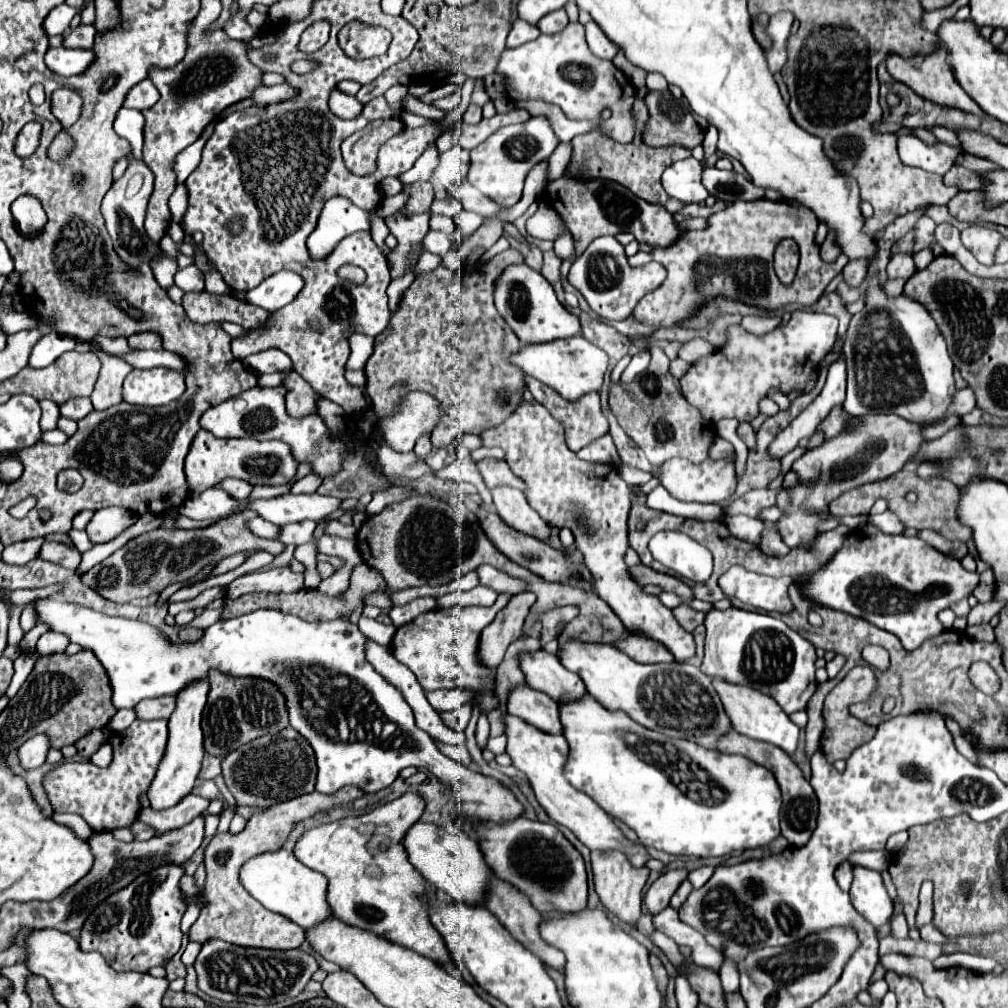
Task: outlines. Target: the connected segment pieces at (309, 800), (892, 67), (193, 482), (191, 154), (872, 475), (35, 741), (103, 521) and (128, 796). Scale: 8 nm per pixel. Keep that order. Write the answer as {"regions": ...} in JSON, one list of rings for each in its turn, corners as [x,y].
{"regions":[[[[343,787],[335,795],[323,795],[323,793],[307,793],[299,795],[295,799],[275,803],[263,811],[257,811],[247,821],[247,827],[241,833],[217,833],[209,845],[205,847],[205,885],[203,885],[203,899],[205,907],[201,909],[199,919],[189,929],[189,939],[203,943],[211,937],[223,939],[233,945],[243,947],[261,947],[261,949],[295,949],[301,947],[305,941],[305,931],[291,923],[287,917],[279,913],[267,911],[257,899],[251,897],[251,893],[241,885],[239,871],[245,865],[245,861],[265,853],[265,851],[279,851],[285,841],[289,839],[291,831],[297,823],[313,817],[319,811],[329,811],[335,807],[341,807],[345,803],[351,803],[355,799],[361,799],[365,793],[357,787]]],[[[943,49],[935,51],[935,55],[927,55],[923,59],[899,59],[897,55],[893,57],[887,57],[887,71],[893,79],[897,79],[899,83],[907,85],[911,91],[915,91],[919,97],[923,97],[925,101],[931,101],[935,105],[941,105],[941,107],[953,107],[953,109],[961,109],[965,113],[973,113],[977,115],[979,119],[987,117],[975,101],[969,99],[969,95],[963,91],[963,87],[957,83],[957,79],[953,77],[951,69],[949,69],[949,63],[947,63],[947,53]]],[[[201,429],[185,459],[185,475],[191,493],[201,493],[227,477],[249,481],[251,485],[283,485],[295,475],[297,463],[291,459],[287,445],[279,441],[253,441],[253,439],[219,439]]],[[[207,127],[201,137],[191,143],[187,149],[183,149],[177,159],[175,159],[175,173],[177,173],[177,183],[183,183],[187,179],[187,175],[199,165],[199,159],[201,159],[201,149],[205,145],[205,139],[211,135],[211,127]]],[[[865,415],[861,419],[863,427],[859,427],[859,431],[851,431],[851,435],[839,435],[839,439],[831,439],[831,443],[809,449],[793,463],[791,469],[801,477],[803,485],[781,489],[781,493],[777,495],[777,507],[787,513],[783,519],[777,521],[777,527],[789,547],[809,543],[811,535],[817,535],[815,525],[821,519],[815,515],[807,515],[809,507],[827,511],[827,503],[839,493],[863,483],[873,483],[877,479],[887,479],[889,475],[895,475],[925,441],[923,429],[927,425],[907,421],[899,415]]],[[[35,735],[27,743],[19,747],[19,763],[23,769],[37,769],[45,763],[45,755],[49,751],[47,735]]],[[[107,507],[95,511],[93,519],[87,525],[87,533],[93,543],[105,543],[115,539],[133,523],[135,515],[129,515],[129,511],[123,511],[121,507]]],[[[157,719],[157,721],[133,721],[129,729],[123,733],[111,733],[109,743],[113,747],[113,759],[109,767],[101,769],[93,765],[91,761],[61,761],[55,769],[51,769],[43,777],[45,793],[57,813],[77,813],[81,815],[93,831],[113,831],[121,827],[131,827],[137,821],[137,815],[141,811],[141,795],[149,791],[155,771],[159,767],[159,761],[165,755],[165,745],[168,738],[168,721]]]]}

